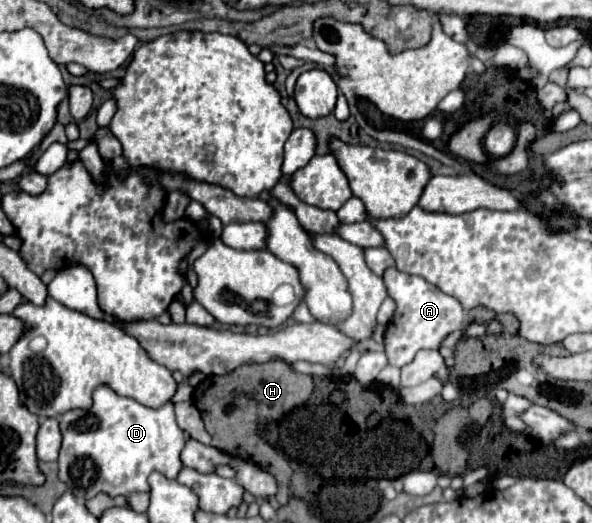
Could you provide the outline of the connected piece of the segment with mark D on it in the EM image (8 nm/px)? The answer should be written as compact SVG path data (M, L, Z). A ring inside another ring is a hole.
M98 387L94 391L94 405L88 411L68 411L60 417L60 429L62 429L62 449L58 457L58 477L68 485L68 489L76 495L80 501L88 501L96 497L98 493L106 495L124 495L130 497L134 493L148 493L148 475L158 471L168 479L176 479L182 463L180 453L184 449L186 433L176 425L174 419L174 405L166 403L160 409L148 409L140 405L138 401L130 397L120 397L108 387Z

